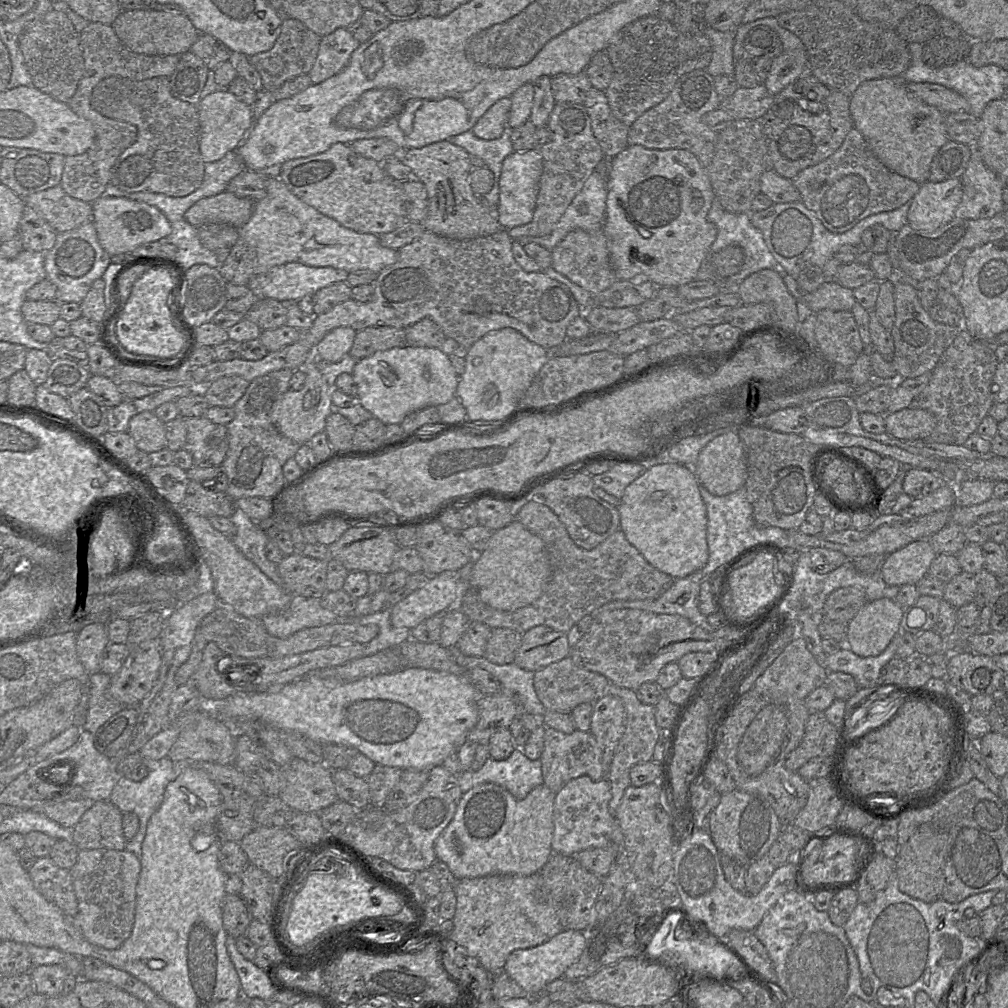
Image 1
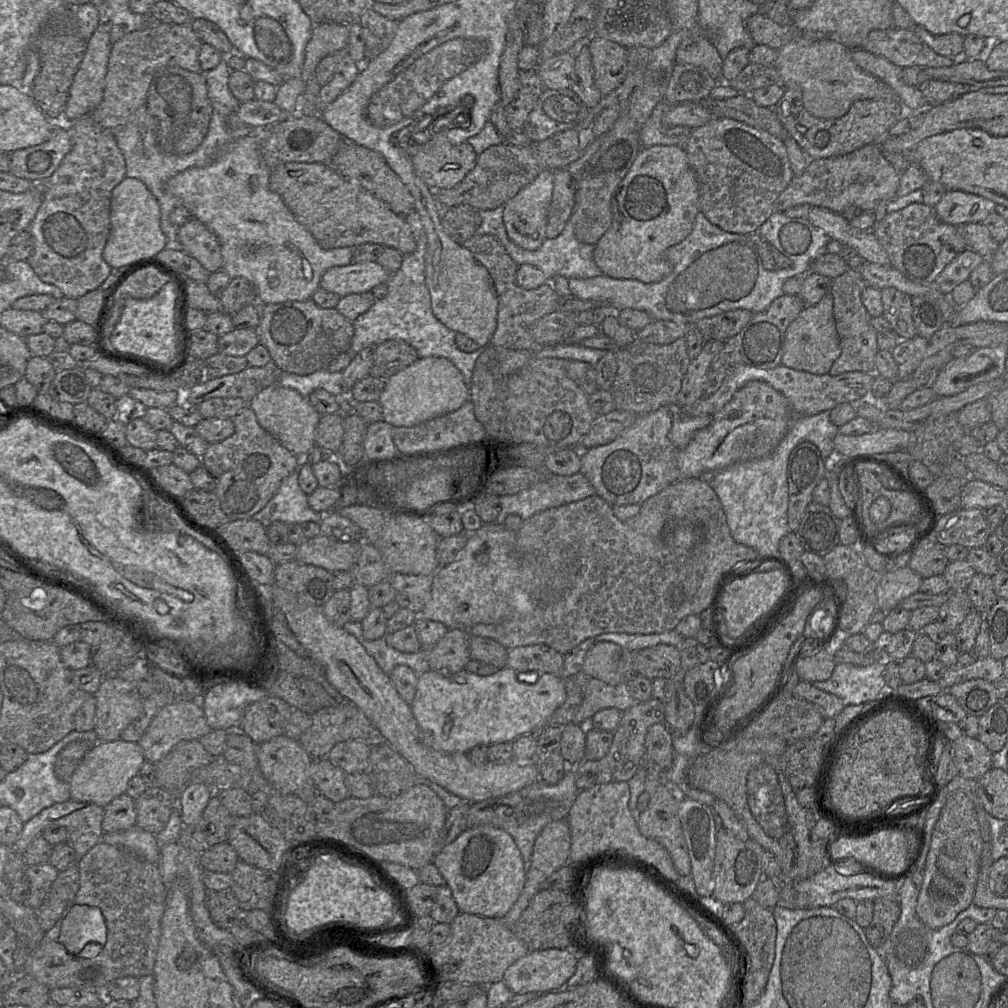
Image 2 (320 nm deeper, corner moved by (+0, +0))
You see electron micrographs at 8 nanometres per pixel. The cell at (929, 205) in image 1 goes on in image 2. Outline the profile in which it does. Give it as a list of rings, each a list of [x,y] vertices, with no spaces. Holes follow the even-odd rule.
[[[948,190],[934,207],[938,218],[951,225],[982,223],[993,211],[993,204],[986,198],[960,191]]]

